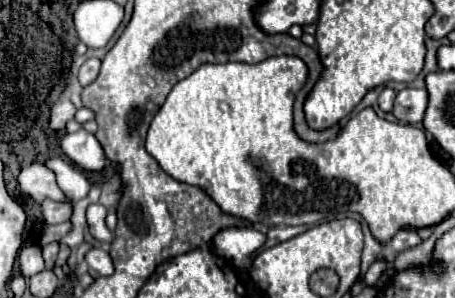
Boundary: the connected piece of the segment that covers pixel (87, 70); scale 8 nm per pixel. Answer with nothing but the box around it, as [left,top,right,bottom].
[78,58,100,84]

